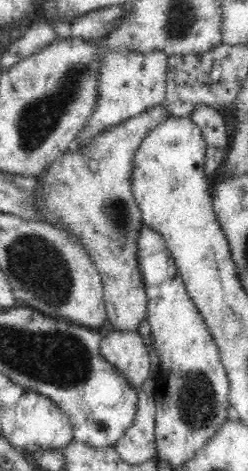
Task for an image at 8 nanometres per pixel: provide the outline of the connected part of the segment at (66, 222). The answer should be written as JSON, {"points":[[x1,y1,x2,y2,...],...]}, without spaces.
{"points":[[163,104,159,106,155,106,155,108,151,108,147,110,143,114,139,114,139,116,131,118,117,126,113,126,113,128,107,128,105,132,101,132,98,134,87,144,87,146,72,146,70,149,65,152,65,154,61,154,57,160,51,166,48,167,47,171,44,171,38,178,38,182,42,184,39,186,39,194,35,196,35,209,39,211,39,217,41,220,51,223,55,226,59,226,60,228,67,229,67,231,71,231,75,237,77,237,77,241,83,243,83,247,89,251,89,255,91,255,91,259,93,259,93,263,95,263,95,267,99,271,101,275,101,280,103,281,103,290,104,290,104,300,106,304,107,317,109,319,109,324,113,326,114,330,131,330,138,332,139,326,141,326,141,322,146,320,147,317,147,306,148,306,148,296,146,295,146,290,144,289,144,282,142,279,141,271,139,270,138,263,138,250,137,243,139,238,139,231,141,226,143,226,142,222,142,214,133,196,131,190,131,176,133,175,133,157,135,156,136,150,139,148,139,145,142,143,142,140,149,134,150,130,153,130,156,126,159,126,159,122,163,122,163,120,170,118,170,114,166,108,164,108]]}

